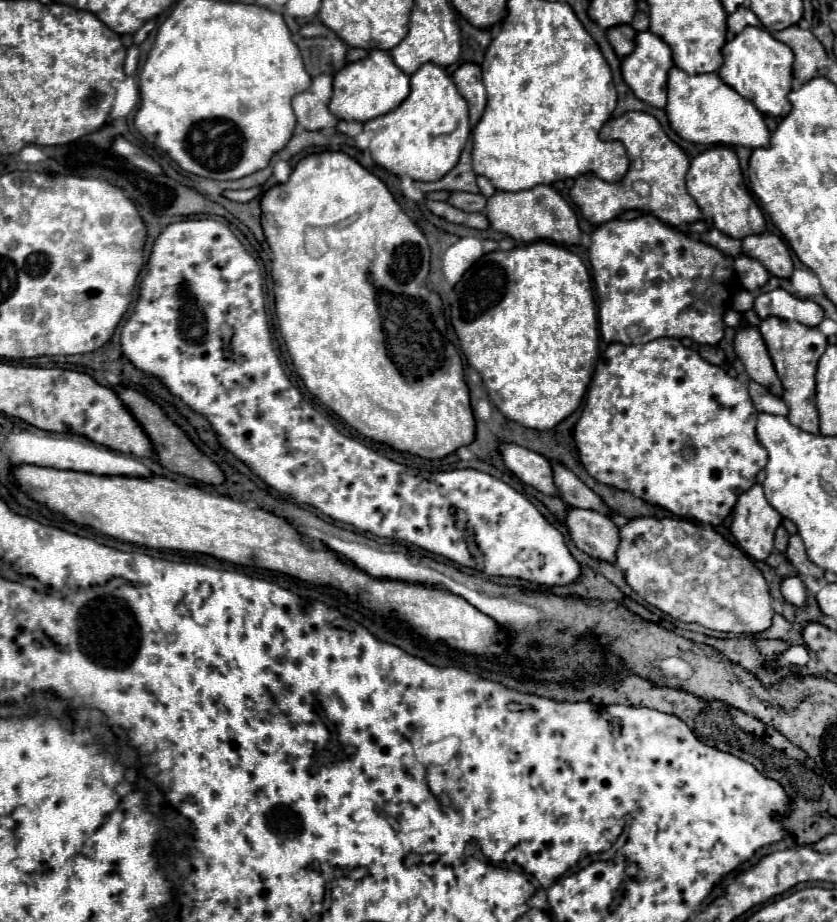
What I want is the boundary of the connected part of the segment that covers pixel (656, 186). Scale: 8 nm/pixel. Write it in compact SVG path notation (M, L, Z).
M629 111L621 117L609 119L603 125L599 137L603 141L617 139L617 141L625 143L631 165L627 171L627 177L619 183L607 183L591 173L581 175L575 181L569 195L571 195L573 203L581 209L581 213L587 221L601 225L631 209L649 211L669 225L695 223L701 219L701 209L697 207L697 203L693 201L693 197L687 193L687 187L685 187L689 157L677 143L673 143L665 135L665 131L661 129L659 121L653 115L641 113L641 111Z

